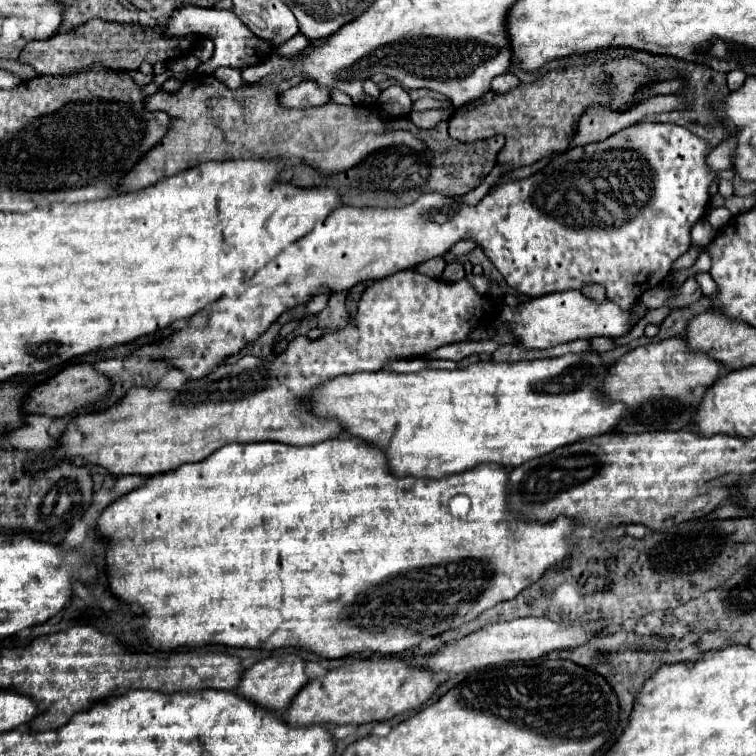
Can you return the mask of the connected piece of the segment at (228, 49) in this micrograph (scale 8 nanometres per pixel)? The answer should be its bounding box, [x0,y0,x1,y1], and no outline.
[163,4,271,74]

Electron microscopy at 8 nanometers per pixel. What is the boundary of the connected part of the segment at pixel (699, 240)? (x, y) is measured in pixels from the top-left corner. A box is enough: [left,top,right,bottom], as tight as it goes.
[691,220,715,246]

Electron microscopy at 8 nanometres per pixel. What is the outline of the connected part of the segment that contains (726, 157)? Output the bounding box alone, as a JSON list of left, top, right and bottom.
[707,138,735,172]

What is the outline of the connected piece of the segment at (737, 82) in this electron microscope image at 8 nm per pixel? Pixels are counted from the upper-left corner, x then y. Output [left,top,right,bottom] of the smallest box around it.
[727,70,747,90]

